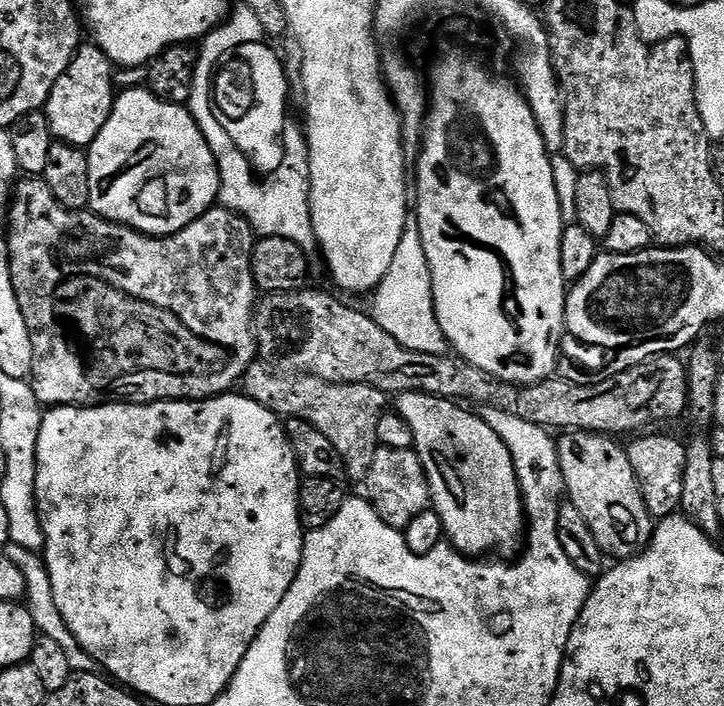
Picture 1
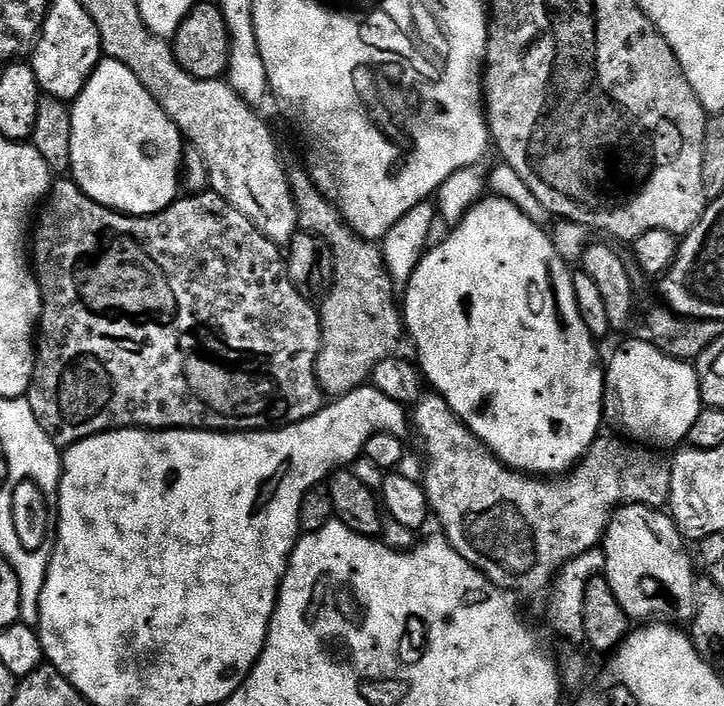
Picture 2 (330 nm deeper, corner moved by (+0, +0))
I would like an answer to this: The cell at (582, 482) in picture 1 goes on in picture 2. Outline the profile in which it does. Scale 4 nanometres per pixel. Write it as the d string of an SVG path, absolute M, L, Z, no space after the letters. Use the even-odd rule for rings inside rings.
M626 504L617 508L604 532L602 547L602 574L610 582L610 590L614 590L614 598L618 598L622 610L626 610L633 621L687 621L695 612L694 594L698 576L694 571L694 560L684 549L686 541L667 511L648 508L645 504Z

